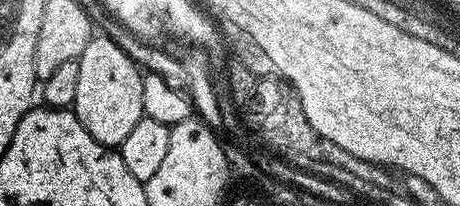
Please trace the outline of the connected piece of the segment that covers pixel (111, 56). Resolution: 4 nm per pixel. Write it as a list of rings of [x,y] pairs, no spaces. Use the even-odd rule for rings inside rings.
[[[105,37],[91,38],[77,60],[80,77],[72,110],[94,139],[99,139],[106,147],[121,148],[124,137],[128,137],[132,128],[144,118],[143,72],[119,45]]]

